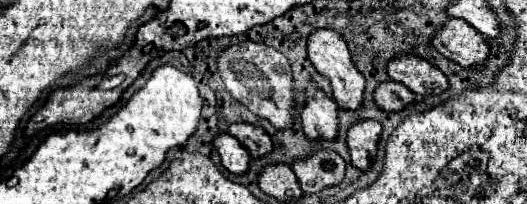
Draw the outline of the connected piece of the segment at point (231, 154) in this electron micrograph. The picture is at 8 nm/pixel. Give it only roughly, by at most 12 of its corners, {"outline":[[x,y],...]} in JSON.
{"outline":[[230,134],[216,136],[222,166],[248,172],[250,154]]}

